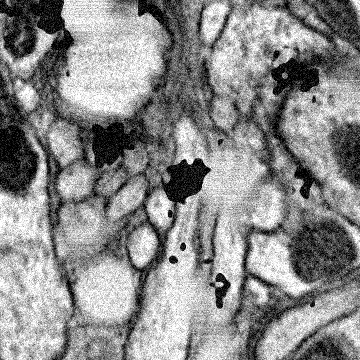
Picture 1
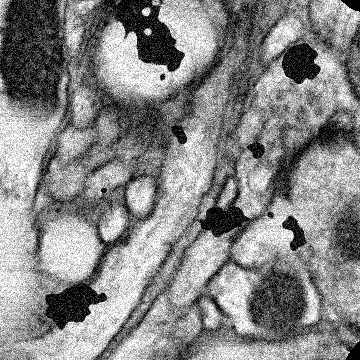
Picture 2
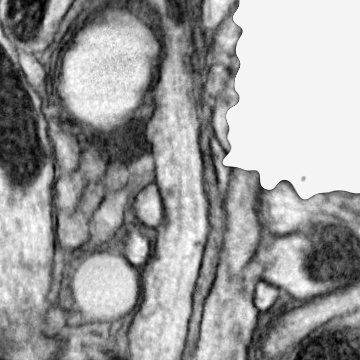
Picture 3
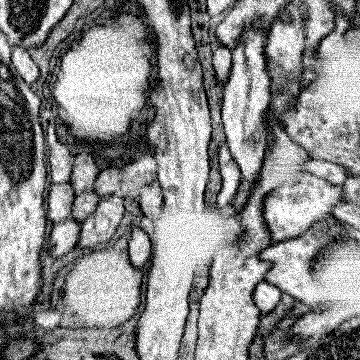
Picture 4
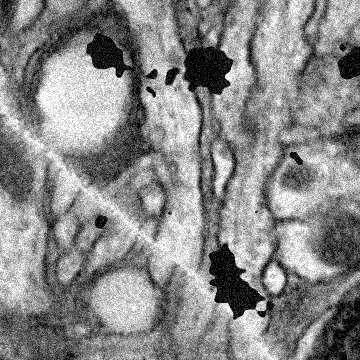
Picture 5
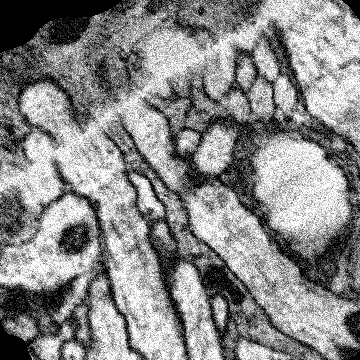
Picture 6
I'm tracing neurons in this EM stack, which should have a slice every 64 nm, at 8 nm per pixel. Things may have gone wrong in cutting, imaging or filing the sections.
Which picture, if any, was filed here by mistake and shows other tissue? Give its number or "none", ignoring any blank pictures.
none

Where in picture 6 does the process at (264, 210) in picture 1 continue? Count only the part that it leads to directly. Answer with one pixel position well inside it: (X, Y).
(65, 246)

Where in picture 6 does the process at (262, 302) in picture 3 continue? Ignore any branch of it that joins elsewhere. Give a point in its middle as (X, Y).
(37, 147)

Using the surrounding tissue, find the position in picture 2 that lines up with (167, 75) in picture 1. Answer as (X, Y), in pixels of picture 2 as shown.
(208, 77)

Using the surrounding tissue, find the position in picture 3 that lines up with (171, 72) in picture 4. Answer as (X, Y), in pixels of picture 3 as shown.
(171, 73)

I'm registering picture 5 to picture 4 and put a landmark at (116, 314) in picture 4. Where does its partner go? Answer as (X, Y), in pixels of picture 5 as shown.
(138, 325)

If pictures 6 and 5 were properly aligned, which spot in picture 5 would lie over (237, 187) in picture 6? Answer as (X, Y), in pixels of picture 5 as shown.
(141, 133)

